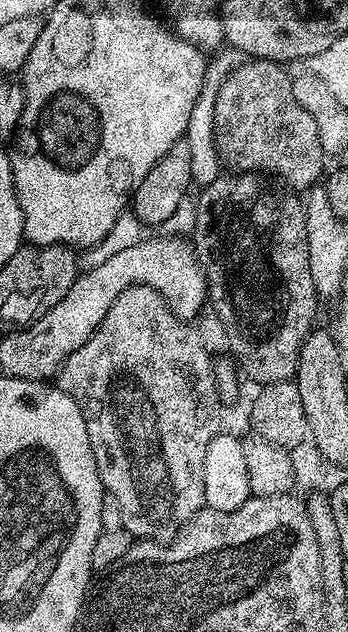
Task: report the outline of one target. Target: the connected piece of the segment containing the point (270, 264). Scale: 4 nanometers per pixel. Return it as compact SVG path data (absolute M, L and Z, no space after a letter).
M246 172L220 173L198 193L193 231L195 257L207 277L209 306L215 309L220 324L231 337L230 353L238 369L246 377L248 374L253 381L259 382L260 387L290 382L295 377L301 344L316 325L315 313L321 305L321 299L315 293L313 272L309 268L304 199L270 177Z

